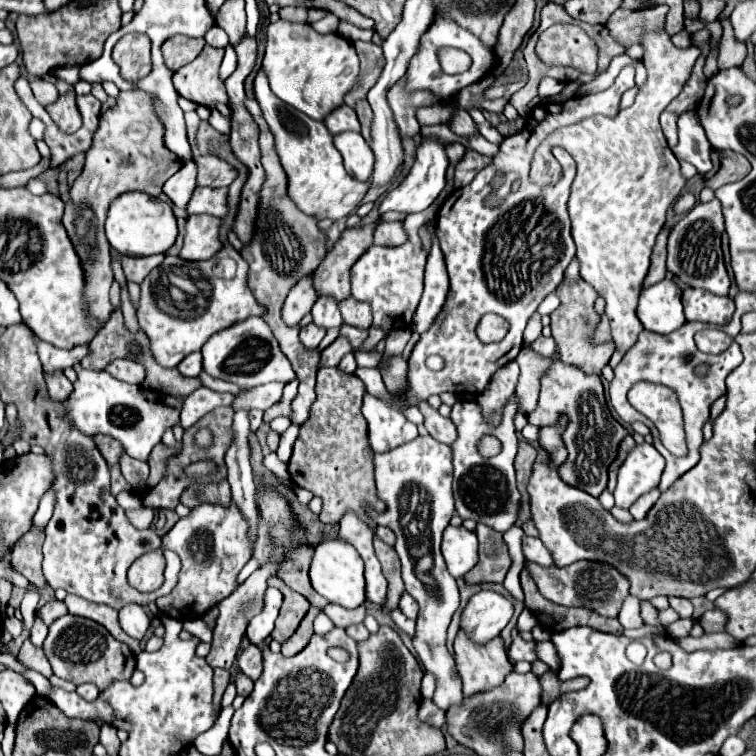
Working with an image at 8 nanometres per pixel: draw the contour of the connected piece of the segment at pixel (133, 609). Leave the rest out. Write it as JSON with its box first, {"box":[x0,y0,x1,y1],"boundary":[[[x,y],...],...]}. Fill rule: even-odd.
{"box":[120,604,150,640],"boundary":[[[128,604],[120,610],[120,626],[132,638],[142,640],[150,628],[150,618],[142,606]]]}

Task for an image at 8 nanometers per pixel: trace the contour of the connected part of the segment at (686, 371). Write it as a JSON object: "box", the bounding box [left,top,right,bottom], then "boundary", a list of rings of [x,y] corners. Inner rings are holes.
{"box":[610,322,742,492],"boundary":[[[686,322],[682,328],[662,336],[662,334],[654,334],[654,332],[648,332],[644,330],[640,336],[638,336],[638,342],[624,354],[624,358],[620,360],[620,364],[614,368],[614,380],[610,384],[610,402],[616,410],[616,414],[626,422],[634,422],[634,420],[640,420],[642,424],[646,424],[650,428],[651,435],[653,436],[654,448],[664,456],[666,460],[666,468],[664,468],[664,474],[662,474],[662,482],[660,482],[660,492],[668,490],[682,474],[686,474],[692,466],[698,464],[700,460],[700,446],[702,446],[702,426],[710,420],[710,406],[714,400],[718,400],[722,394],[726,394],[726,376],[736,368],[740,366],[742,362],[742,352],[740,352],[740,346],[736,342],[730,344],[728,350],[724,350],[722,354],[718,356],[712,356],[712,354],[704,354],[696,348],[694,344],[694,334],[702,328],[708,328],[708,324],[702,324],[702,322]],[[698,364],[708,364],[708,372],[706,376],[698,376],[696,374],[696,366]],[[636,382],[654,382],[654,384],[662,384],[662,386],[668,386],[670,390],[676,392],[680,404],[682,404],[682,414],[684,414],[684,426],[686,426],[686,444],[688,444],[688,454],[684,458],[674,458],[660,442],[659,432],[654,424],[644,418],[638,410],[634,410],[628,400],[626,400],[626,394],[628,390],[636,384]]]}

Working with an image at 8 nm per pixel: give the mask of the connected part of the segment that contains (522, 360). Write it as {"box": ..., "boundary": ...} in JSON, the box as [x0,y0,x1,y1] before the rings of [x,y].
{"box":[516,350,550,414],"boundary":[[[522,350],[516,362],[520,366],[520,380],[516,384],[516,394],[520,398],[520,412],[528,414],[536,408],[540,378],[550,368],[550,358],[542,358],[532,350]]]}

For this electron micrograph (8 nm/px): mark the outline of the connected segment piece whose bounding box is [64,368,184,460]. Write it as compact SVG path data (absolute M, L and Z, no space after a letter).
M76 368L78 380L74 382L72 396L64 402L70 424L84 434L110 434L120 440L126 448L126 454L136 460L148 460L152 448L162 440L162 434L168 426L178 424L182 398L174 398L160 392L148 392L142 386L132 386L122 380L116 380L106 370L94 372Z

